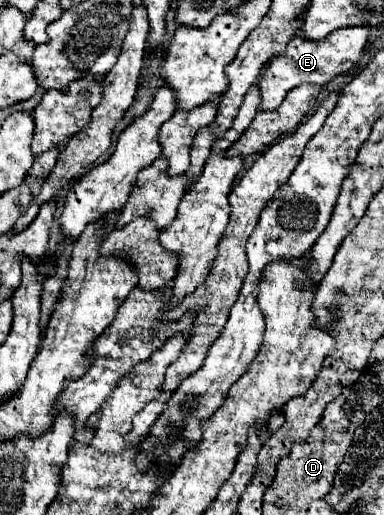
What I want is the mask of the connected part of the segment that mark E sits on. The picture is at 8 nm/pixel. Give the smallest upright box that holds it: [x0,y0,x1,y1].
[258,27,368,111]

